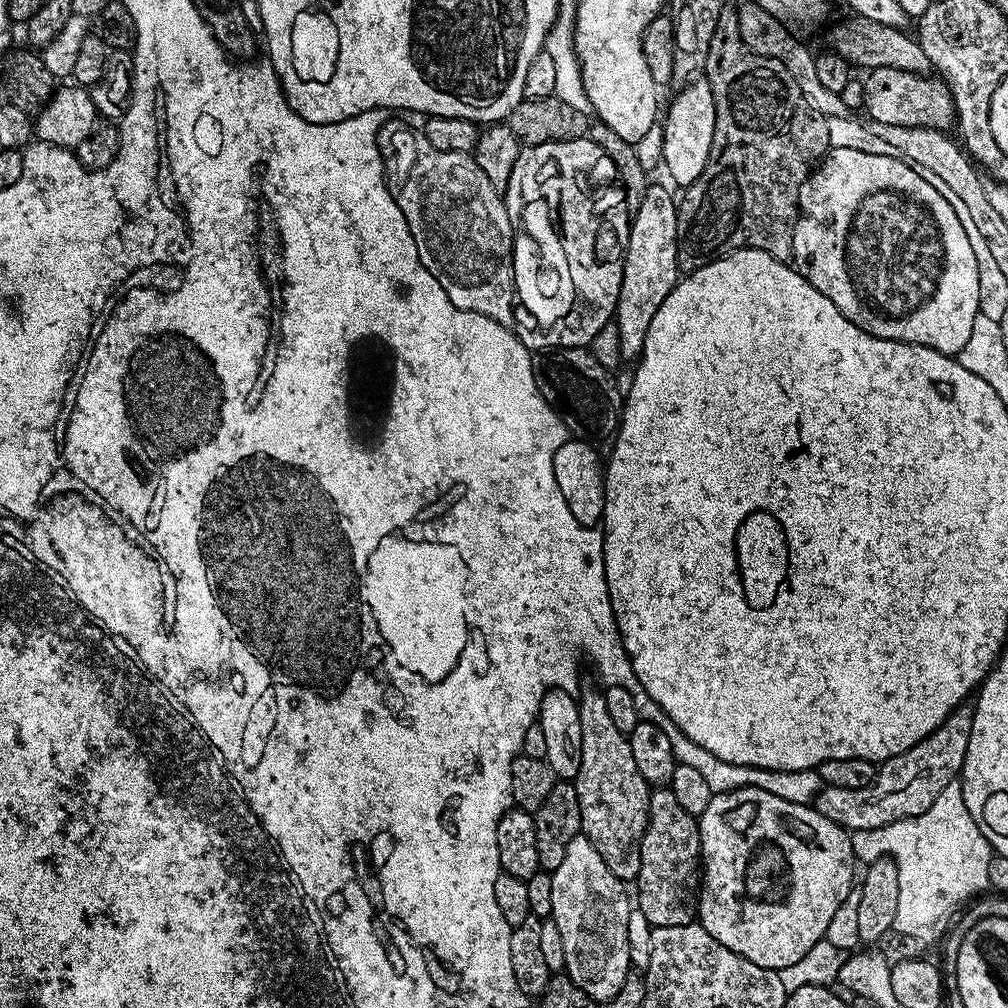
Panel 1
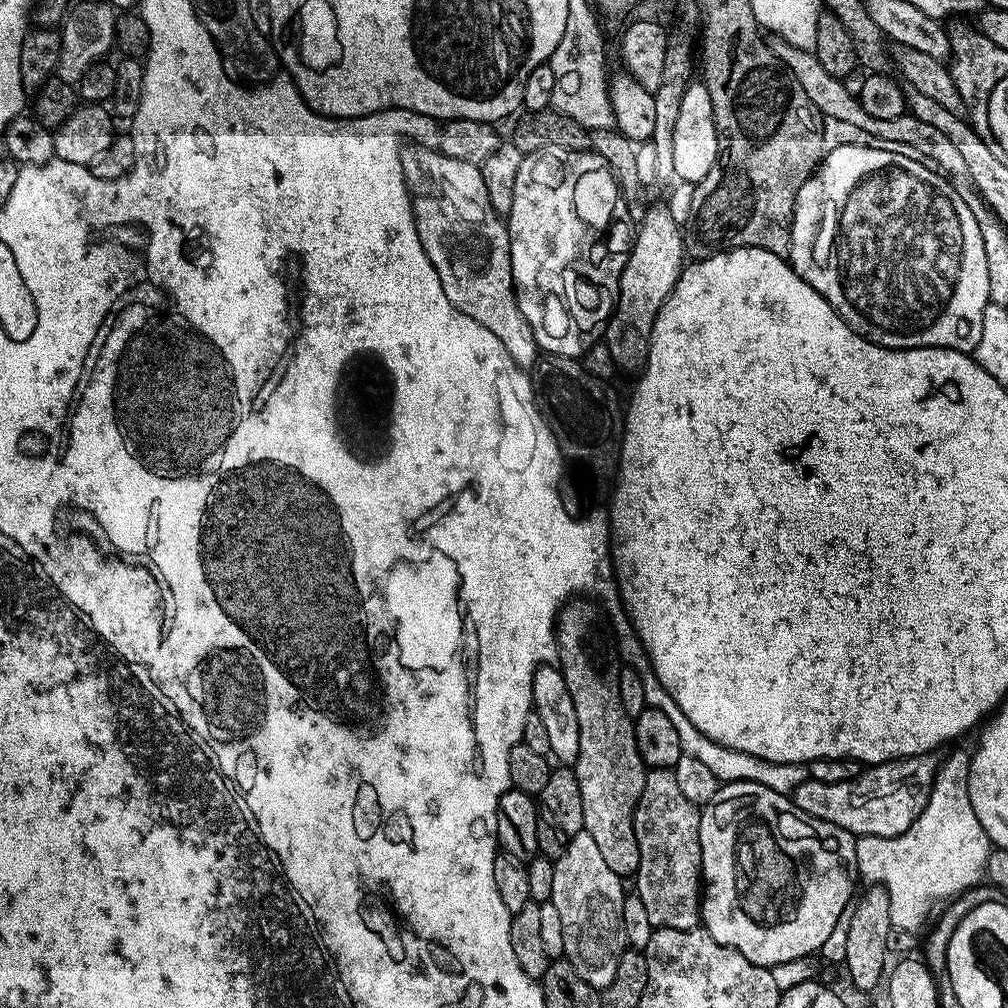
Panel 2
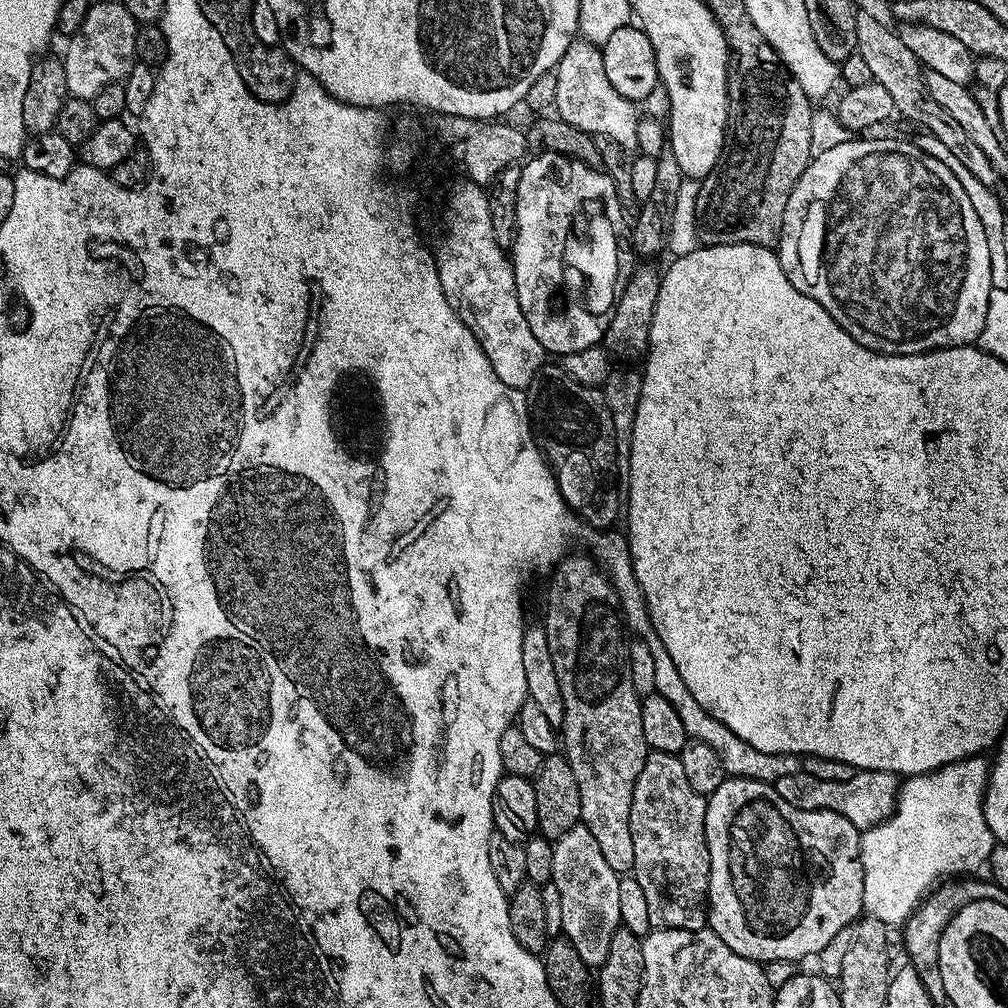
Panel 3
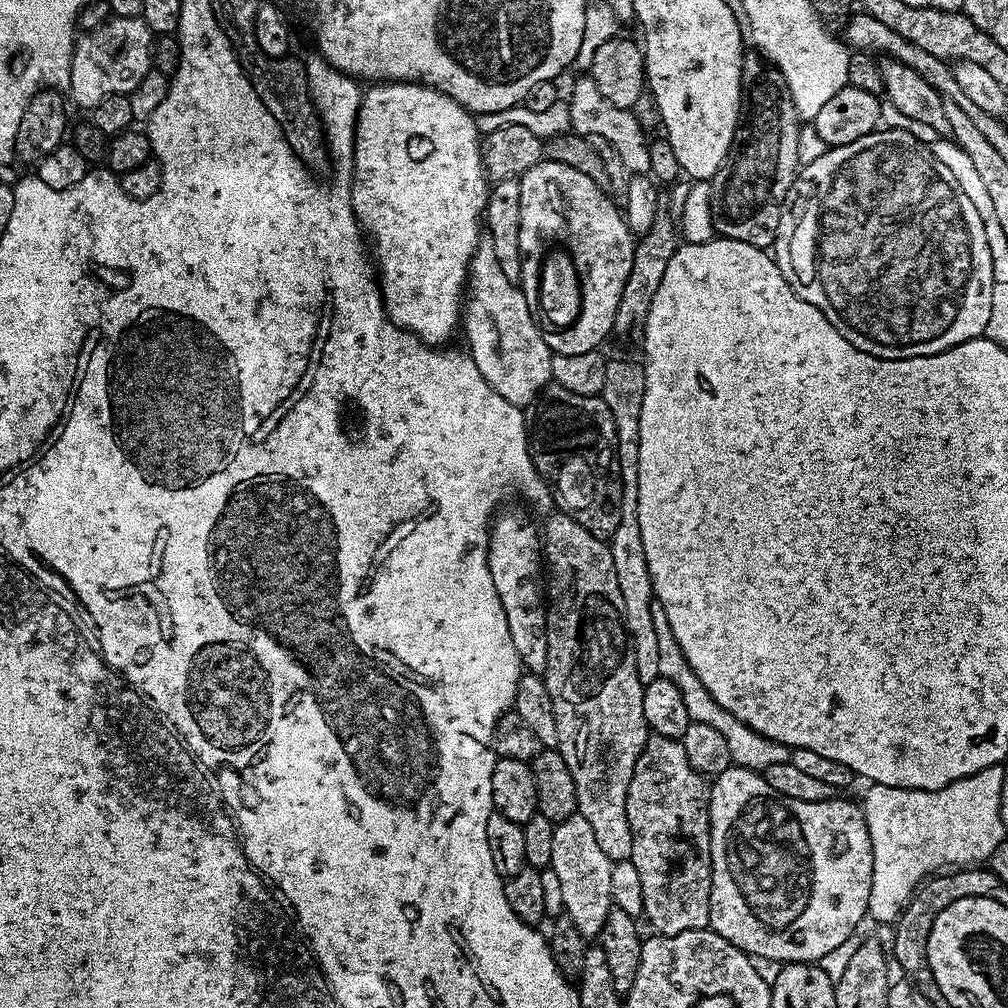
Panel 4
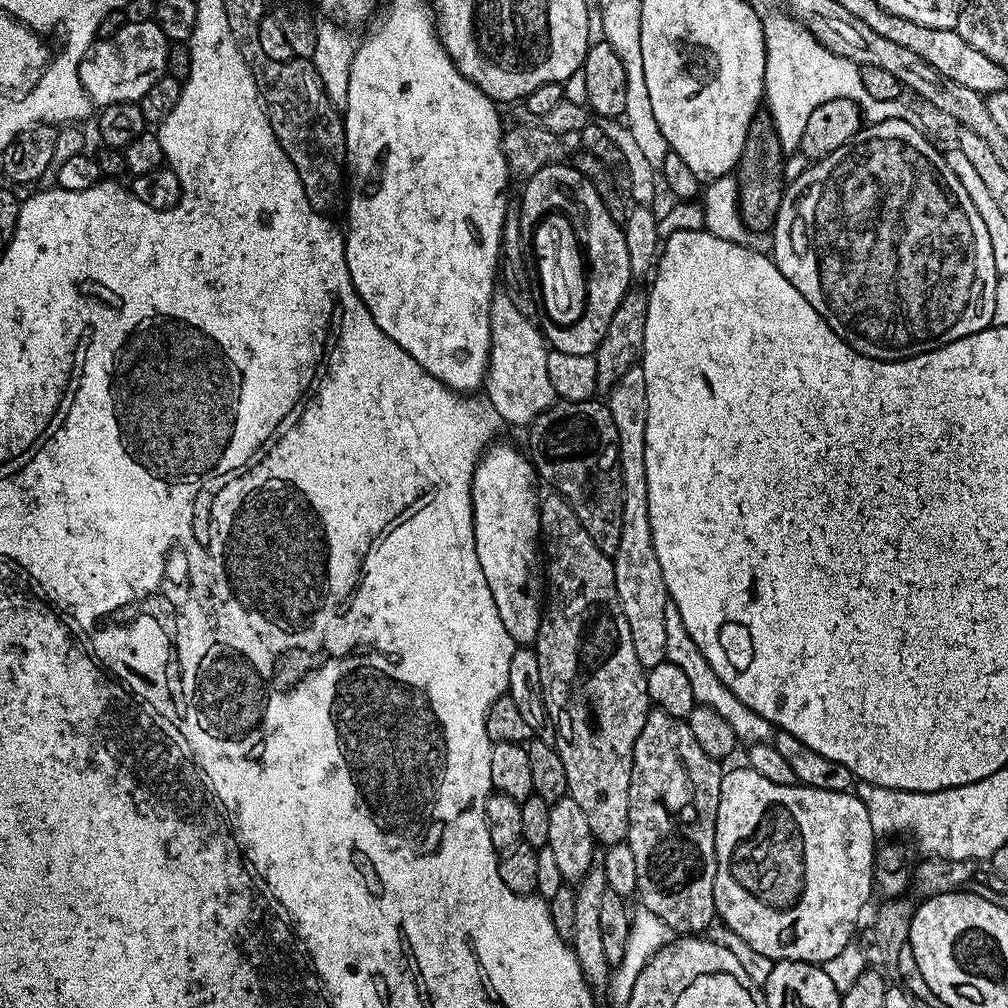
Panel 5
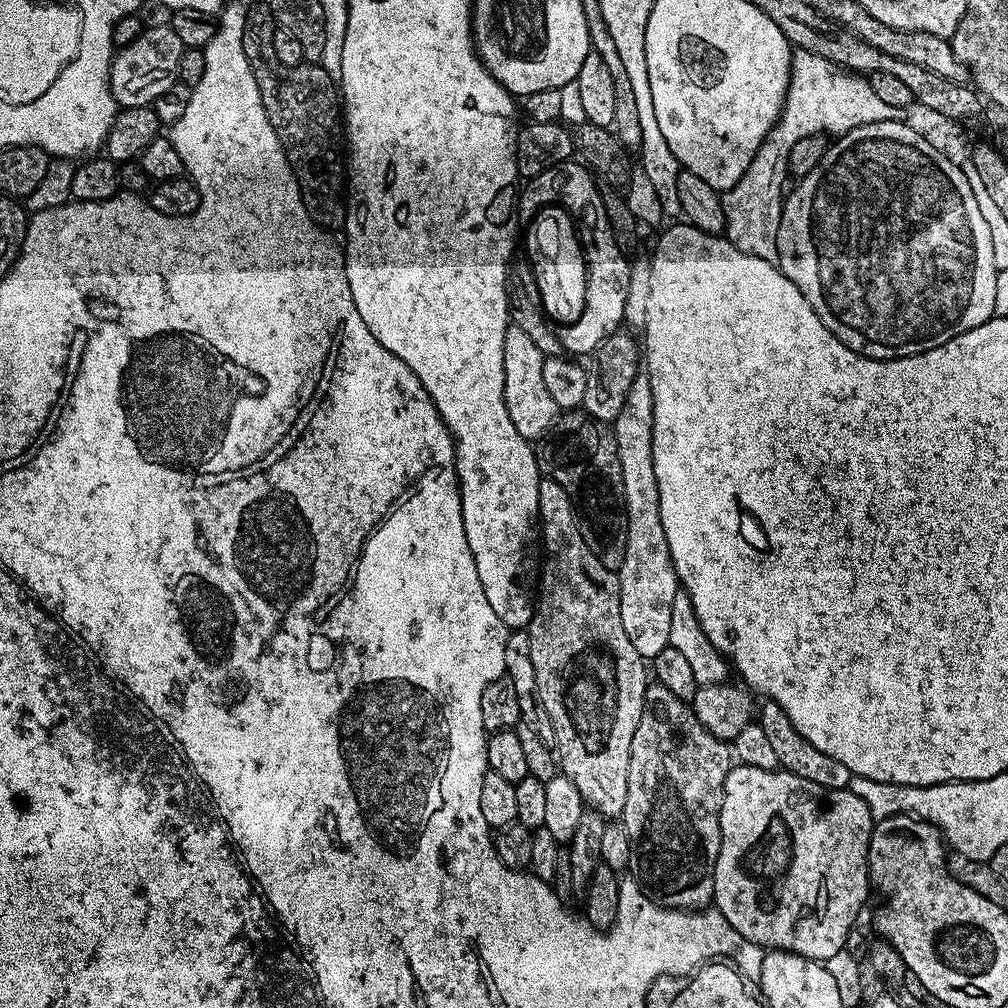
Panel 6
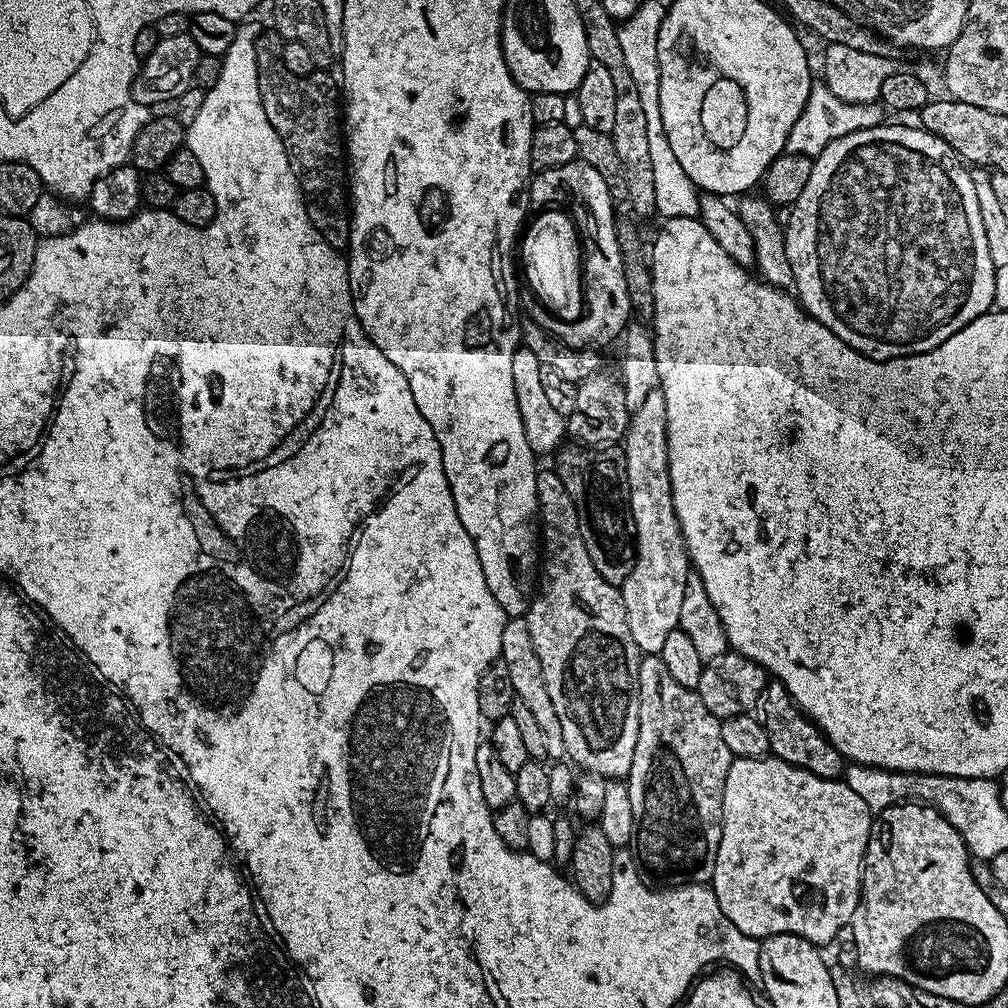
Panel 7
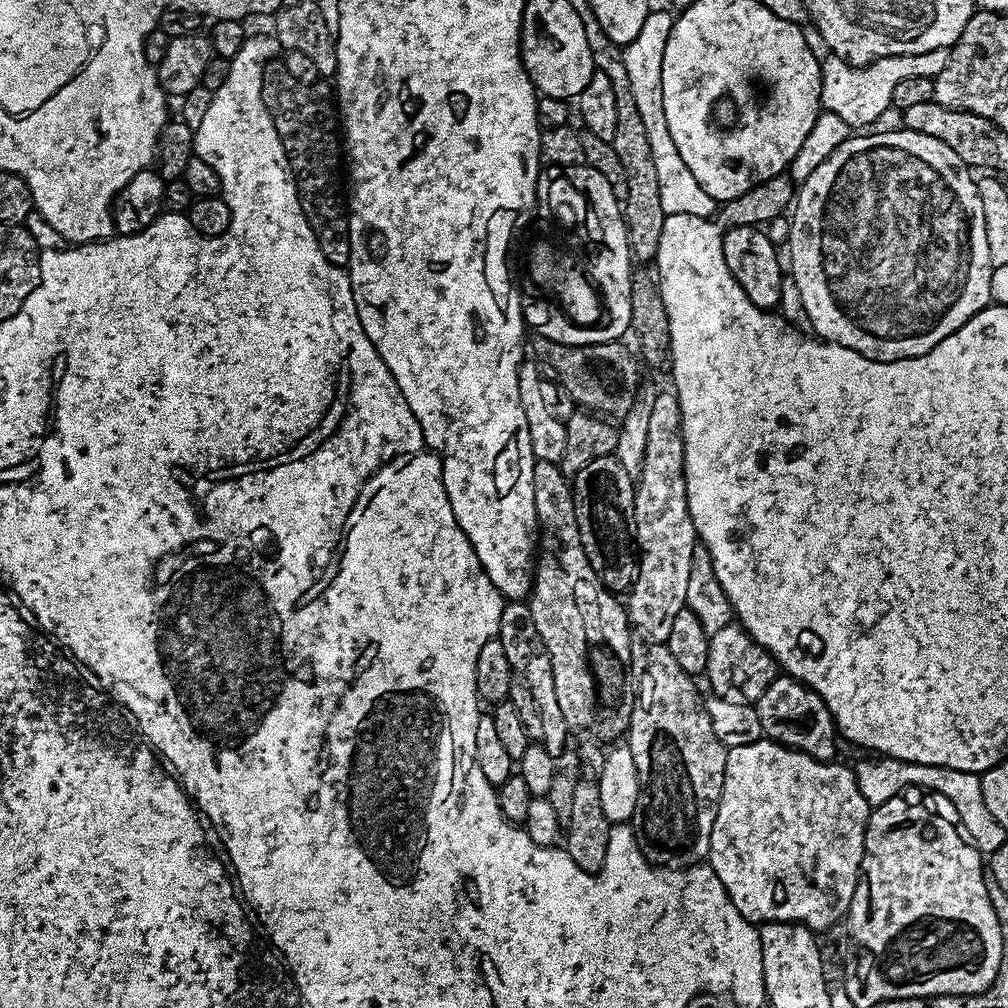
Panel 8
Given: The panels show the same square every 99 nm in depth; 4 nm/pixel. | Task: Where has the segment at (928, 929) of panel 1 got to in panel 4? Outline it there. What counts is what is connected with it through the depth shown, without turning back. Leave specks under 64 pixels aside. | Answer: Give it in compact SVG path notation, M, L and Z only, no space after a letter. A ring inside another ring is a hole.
M995 764L994 766L986 766L986 770L978 770L978 774L970 774L966 778L962 778L958 782L954 782L945 788L938 790L914 790L913 788L895 788L894 786L882 786L881 784L869 783L868 789L864 792L864 800L862 799L862 811L864 813L864 821L868 824L868 833L870 834L870 846L874 854L874 874L872 875L872 885L870 886L870 902L868 903L868 916L876 919L880 924L891 925L893 921L899 917L904 911L904 907L912 899L914 893L919 889L920 885L925 883L933 874L939 873L941 870L960 870L965 866L980 866L991 861L994 850L998 850L998 846L1006 838L1006 826L1002 822L1002 814L1000 813L1000 795L1002 794L1002 782L1006 779L1006 770L1004 764Z

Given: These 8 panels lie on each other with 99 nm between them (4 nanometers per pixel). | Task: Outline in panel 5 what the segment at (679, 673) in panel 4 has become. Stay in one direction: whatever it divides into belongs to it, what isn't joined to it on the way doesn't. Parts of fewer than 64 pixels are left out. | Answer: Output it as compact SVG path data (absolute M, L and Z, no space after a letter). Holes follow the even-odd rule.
M670 618L666 622L664 659L669 660L674 666L678 666L686 674L690 686L694 686L694 698L699 707L714 710L716 714L726 718L726 723L734 729L736 739L741 745L773 743L772 723L766 718L762 718L762 714L750 710L750 706L746 706L746 702L738 702L738 698L734 698L734 694L730 694L730 690L722 682L722 678L718 678L718 674L714 674L714 669L710 667L710 662L706 662L706 654L702 654L702 650L698 650L694 638L690 638L690 634L686 634L686 626L678 618Z

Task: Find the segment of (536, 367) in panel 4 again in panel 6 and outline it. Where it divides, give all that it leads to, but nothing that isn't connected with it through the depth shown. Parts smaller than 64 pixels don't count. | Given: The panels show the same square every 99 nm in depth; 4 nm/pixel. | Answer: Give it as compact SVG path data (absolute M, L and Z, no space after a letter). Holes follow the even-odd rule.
M509 326L506 330L506 342L502 354L504 367L504 401L506 410L510 410L510 422L514 422L518 434L529 442L539 441L552 428L556 421L558 409L554 398L546 390L546 381L542 379L542 366L545 356L538 346L523 331Z

